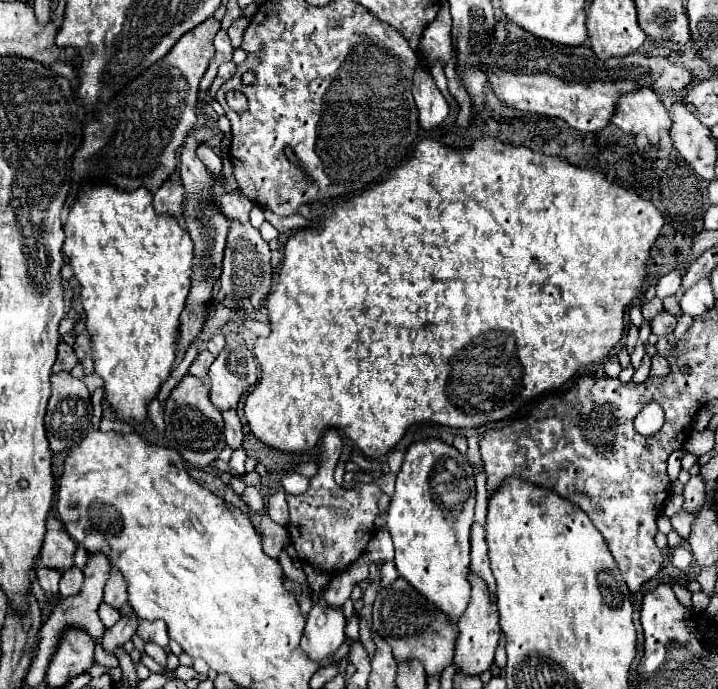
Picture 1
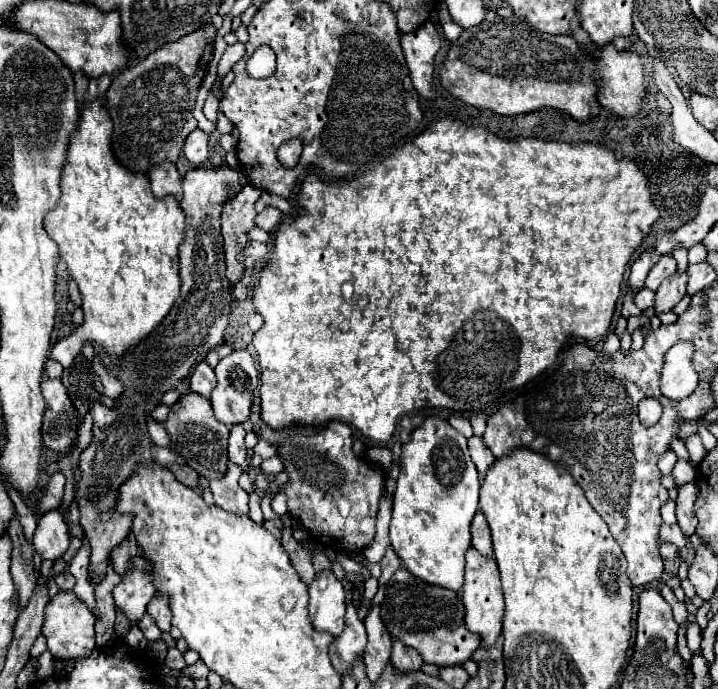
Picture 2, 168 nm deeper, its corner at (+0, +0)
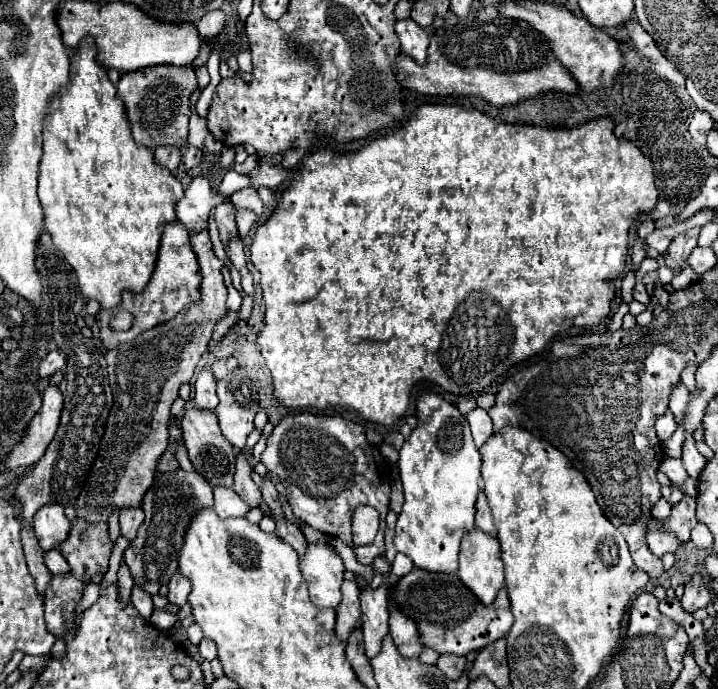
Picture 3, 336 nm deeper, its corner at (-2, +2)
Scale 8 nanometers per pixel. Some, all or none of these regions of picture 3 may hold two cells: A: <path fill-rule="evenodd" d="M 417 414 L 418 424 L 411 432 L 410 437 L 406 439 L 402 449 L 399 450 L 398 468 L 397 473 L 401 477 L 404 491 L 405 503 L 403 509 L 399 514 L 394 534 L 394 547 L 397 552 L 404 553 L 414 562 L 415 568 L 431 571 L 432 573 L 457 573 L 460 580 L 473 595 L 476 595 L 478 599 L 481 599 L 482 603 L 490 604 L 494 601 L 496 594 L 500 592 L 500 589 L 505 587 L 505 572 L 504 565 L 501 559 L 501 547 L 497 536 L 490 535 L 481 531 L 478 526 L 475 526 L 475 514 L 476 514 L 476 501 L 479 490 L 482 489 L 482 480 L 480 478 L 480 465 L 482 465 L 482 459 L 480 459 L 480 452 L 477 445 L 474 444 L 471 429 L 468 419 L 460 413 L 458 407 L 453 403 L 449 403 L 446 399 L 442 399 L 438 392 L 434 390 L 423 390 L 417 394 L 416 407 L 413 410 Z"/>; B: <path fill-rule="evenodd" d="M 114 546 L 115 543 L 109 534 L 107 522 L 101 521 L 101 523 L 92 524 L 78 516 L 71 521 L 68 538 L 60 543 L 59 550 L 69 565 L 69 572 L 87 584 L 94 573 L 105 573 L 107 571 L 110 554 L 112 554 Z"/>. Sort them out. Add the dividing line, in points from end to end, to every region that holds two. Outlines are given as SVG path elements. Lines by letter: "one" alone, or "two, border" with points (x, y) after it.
A: two, border (475, 526), (468, 530), (460, 539), (457, 572)
B: one

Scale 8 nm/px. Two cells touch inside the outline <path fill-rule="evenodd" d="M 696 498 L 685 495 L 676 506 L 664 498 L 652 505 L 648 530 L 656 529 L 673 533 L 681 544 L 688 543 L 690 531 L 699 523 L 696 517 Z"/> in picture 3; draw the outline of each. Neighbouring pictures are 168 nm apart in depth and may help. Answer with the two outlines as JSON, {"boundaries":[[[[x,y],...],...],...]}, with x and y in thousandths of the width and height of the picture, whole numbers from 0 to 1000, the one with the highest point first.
{"boundaries":[[[[954,718],[947,730],[936,734],[933,749],[929,752],[907,750],[903,756],[903,769],[914,768],[937,774],[948,790],[958,788],[961,771],[974,759],[969,750],[969,723]]],[[[919,723],[911,733],[908,733],[907,750],[929,752],[933,749],[936,731],[925,723]]]]}

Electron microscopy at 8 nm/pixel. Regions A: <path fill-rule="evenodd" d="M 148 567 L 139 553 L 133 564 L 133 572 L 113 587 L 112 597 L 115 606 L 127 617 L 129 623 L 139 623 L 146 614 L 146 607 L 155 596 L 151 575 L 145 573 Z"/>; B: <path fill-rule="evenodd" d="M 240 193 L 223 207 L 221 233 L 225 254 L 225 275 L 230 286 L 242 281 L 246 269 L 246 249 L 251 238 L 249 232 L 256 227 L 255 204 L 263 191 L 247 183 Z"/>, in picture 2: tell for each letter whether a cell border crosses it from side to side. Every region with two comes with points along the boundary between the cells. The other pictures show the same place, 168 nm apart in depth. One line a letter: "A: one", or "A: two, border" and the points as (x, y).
A: one
B: one

